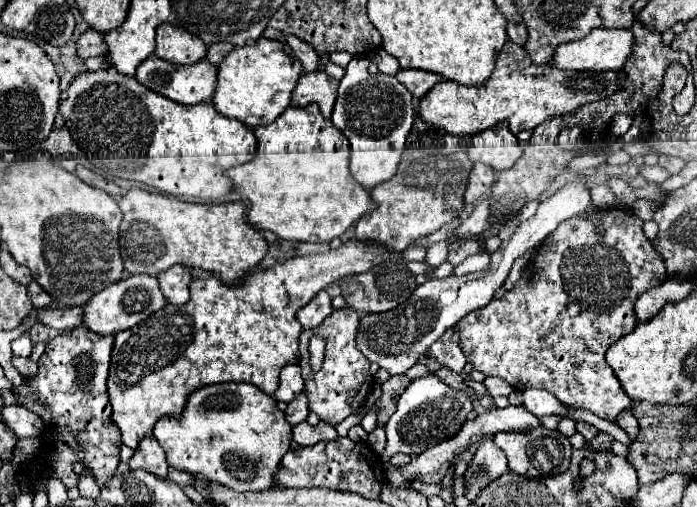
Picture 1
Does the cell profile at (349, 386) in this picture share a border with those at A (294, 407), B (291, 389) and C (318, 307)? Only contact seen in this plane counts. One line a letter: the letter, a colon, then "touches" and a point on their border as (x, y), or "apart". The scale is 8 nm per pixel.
A: touches (307, 400)
B: touches (302, 376)
C: touches (320, 323)

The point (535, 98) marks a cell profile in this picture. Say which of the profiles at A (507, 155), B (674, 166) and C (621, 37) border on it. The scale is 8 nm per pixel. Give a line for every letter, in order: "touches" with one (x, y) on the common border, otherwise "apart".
A: touches (494, 125)
B: apart
C: touches (580, 70)

